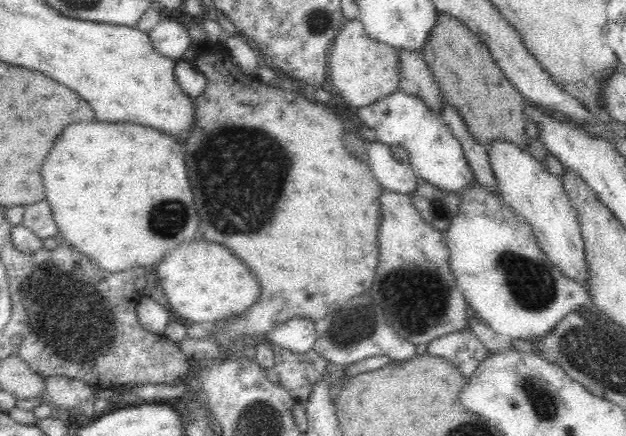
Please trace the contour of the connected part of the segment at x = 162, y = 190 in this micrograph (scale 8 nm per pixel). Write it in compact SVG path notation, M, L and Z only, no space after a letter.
M136 123L68 124L42 164L42 182L59 239L104 271L120 272L134 267L151 269L164 260L172 248L194 240L198 216L180 146L174 136L156 128Z

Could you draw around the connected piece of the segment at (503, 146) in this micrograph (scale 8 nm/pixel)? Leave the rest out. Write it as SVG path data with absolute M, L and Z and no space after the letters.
M495 138L485 146L497 191L504 200L525 220L537 238L540 251L565 276L586 284L588 271L584 265L584 246L578 215L569 201L562 180L548 171L535 156L520 145L506 139Z

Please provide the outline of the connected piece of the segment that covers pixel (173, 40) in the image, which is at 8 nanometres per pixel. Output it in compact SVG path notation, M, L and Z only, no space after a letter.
M160 19L147 35L152 49L170 60L177 61L190 48L189 36L183 24L171 19Z

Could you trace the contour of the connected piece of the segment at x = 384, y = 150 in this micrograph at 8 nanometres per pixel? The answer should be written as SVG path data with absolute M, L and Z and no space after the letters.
M378 140L368 142L367 153L371 173L382 187L400 194L411 195L419 179L410 163L396 160L389 146Z

